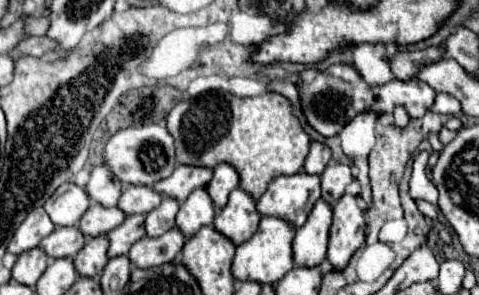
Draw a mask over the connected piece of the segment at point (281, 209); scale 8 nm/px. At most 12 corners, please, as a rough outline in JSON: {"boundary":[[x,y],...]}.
{"boundary":[[320,175],[276,177],[260,215],[304,225],[320,199]]}

